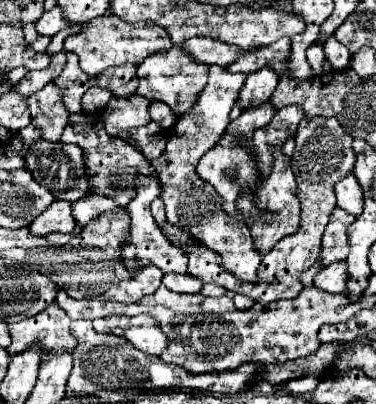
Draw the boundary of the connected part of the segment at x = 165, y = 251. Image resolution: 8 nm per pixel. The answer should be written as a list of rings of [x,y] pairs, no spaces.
[[[155,174],[149,176],[137,176],[135,178],[135,198],[129,202],[127,212],[131,216],[131,236],[129,236],[129,244],[123,250],[123,260],[127,270],[135,270],[137,266],[145,266],[145,264],[155,264],[163,274],[167,272],[187,272],[187,256],[183,252],[179,252],[179,248],[175,248],[167,236],[163,236],[161,228],[155,224],[149,204],[153,198],[157,198],[161,192],[161,184],[159,178]]]

